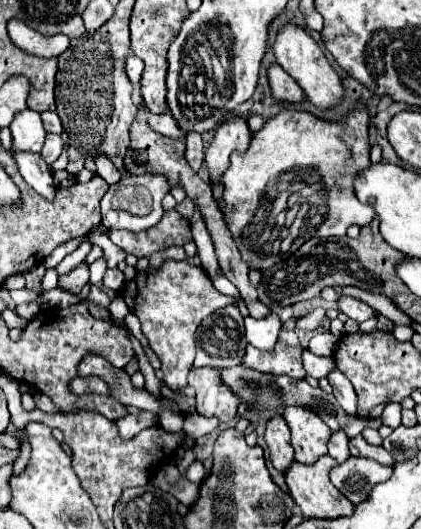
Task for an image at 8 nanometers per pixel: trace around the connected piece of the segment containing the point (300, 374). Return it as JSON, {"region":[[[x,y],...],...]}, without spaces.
{"region":[[[282,329],[274,353],[266,353],[256,347],[248,347],[240,365],[258,369],[260,373],[290,375],[294,379],[304,379],[306,371],[302,367],[302,353],[304,353],[304,347],[300,345],[296,333]]]}

